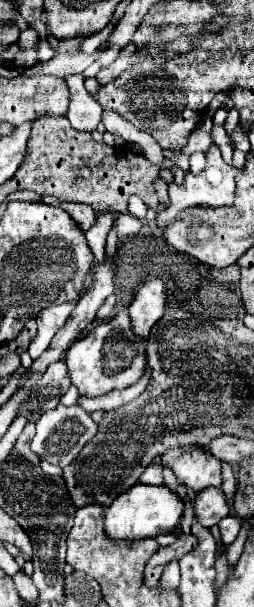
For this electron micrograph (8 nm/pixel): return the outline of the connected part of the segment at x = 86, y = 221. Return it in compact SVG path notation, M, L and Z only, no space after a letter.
M45 196L43 198L43 202L45 204L49 204L49 206L59 206L59 208L63 208L77 224L79 224L79 228L83 230L83 232L87 232L93 224L95 224L95 220L97 220L97 214L93 212L93 208L91 206L87 206L87 204L77 204L77 202L61 202L61 200L57 200L57 198L51 198L51 196Z

